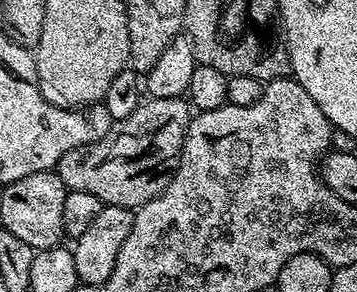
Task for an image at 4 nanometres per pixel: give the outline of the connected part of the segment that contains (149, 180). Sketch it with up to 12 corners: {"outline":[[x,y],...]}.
{"outline":[[150,97],[56,166],[137,210],[181,159],[189,100]]}

